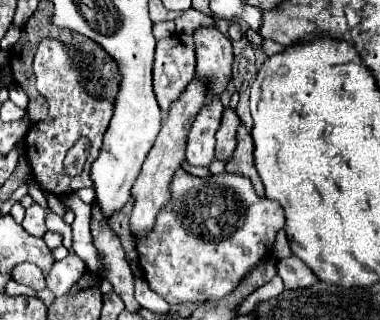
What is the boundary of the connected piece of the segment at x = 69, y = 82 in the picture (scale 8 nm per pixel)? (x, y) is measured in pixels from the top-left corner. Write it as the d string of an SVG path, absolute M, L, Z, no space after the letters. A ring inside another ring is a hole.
M45 39L39 43L33 69L35 69L35 77L37 77L37 91L49 103L49 115L45 121L33 123L25 137L25 153L31 163L31 169L39 177L43 189L57 197L71 193L75 189L81 189L81 187L91 187L93 181L89 177L89 167L91 167L89 163L97 159L97 153L101 149L105 129L109 127L109 121L111 121L111 103L91 99L85 93L85 89L79 85L79 75L73 67L65 47L55 39ZM79 137L89 137L91 159L79 177L69 177L63 169L63 159Z

